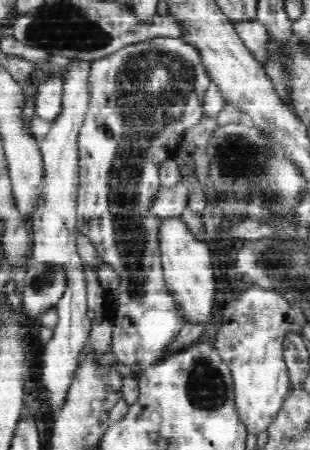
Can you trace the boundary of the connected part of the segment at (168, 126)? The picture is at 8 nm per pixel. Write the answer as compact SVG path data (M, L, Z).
M158 37L138 42L131 46L126 46L105 58L92 61L89 74L87 74L87 87L89 87L88 108L77 134L78 190L76 229L77 234L89 239L98 250L100 257L104 259L104 262L110 264L115 272L120 275L120 287L114 292L110 292L108 296L109 301L116 303L115 318L111 320L113 326L112 350L109 354L112 355L112 359L117 363L134 368L139 374L143 373L149 366L152 366L153 363L168 357L167 352L165 352L167 342L173 340L177 330L182 327L179 311L177 311L175 301L173 301L173 297L169 294L169 289L167 289L166 282L164 281L161 250L162 234L160 229L163 220L156 214L153 214L152 208L162 188L160 183L161 164L171 160L180 144L184 142L183 134L185 134L185 130L190 130L192 126L199 124L199 121L203 118L203 98L205 98L205 92L207 92L209 86L211 86L211 79L201 64L201 57L199 57L197 49L187 45L181 39L170 37Z

